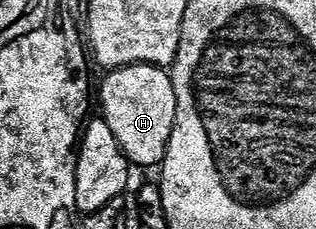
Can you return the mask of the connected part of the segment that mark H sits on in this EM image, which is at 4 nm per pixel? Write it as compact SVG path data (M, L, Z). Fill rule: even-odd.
M136 64L111 70L100 87L100 105L102 119L108 123L112 133L120 143L122 153L133 166L161 166L166 157L166 149L170 145L171 133L176 119L176 91L173 76L161 66Z

